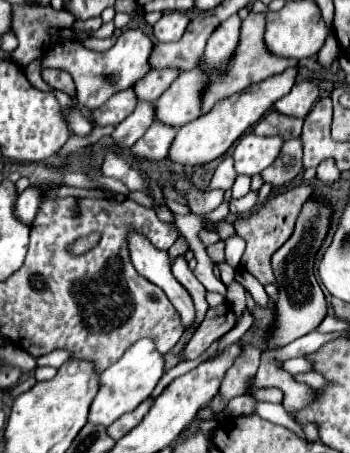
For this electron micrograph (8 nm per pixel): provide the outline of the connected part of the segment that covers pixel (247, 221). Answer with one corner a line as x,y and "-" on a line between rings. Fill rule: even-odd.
298,186
288,192
282,192
268,200
260,210
248,218
238,218
236,220
236,234
246,240
246,252
242,256
240,268
250,270
262,285
276,283
276,278
272,276
272,254
292,236
298,214
302,210
302,204
308,200
312,188
310,186
-
268,270
268,272
264,272

